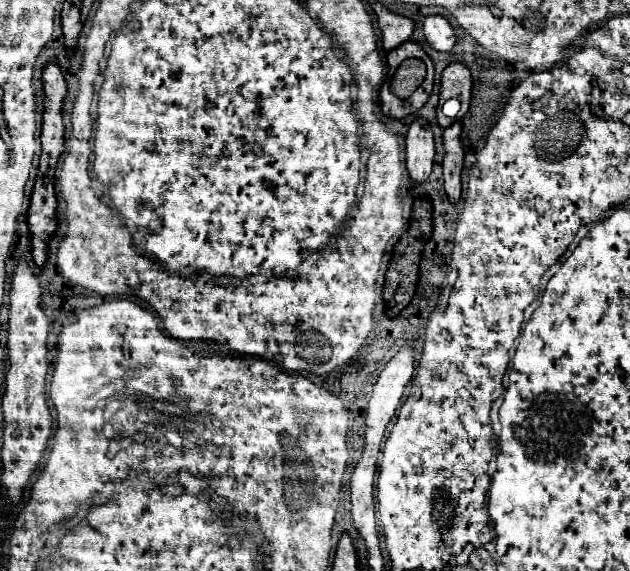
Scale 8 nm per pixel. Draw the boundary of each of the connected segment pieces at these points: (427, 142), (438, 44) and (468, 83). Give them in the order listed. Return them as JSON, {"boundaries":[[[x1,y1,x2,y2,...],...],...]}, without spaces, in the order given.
{"boundaries":[[[416,119,406,133,406,169,414,183,424,183,432,173,434,137,424,119]],[[432,15,432,17,426,17,424,21,424,37,426,37,426,43,432,45,432,49,436,51,450,51,456,43,456,37,454,37,454,29,450,27,450,23,442,17,442,15]],[[452,63,444,69,442,73,442,83,440,83,440,105,444,105,446,99,458,99,462,103,460,107,460,113,456,119,448,119,444,115,436,115,438,117,438,125,440,127,448,127,452,125,454,121,462,119,464,113,468,111,468,105,470,105,470,93,472,93,472,77,470,77,470,71,460,65,460,63]]]}

